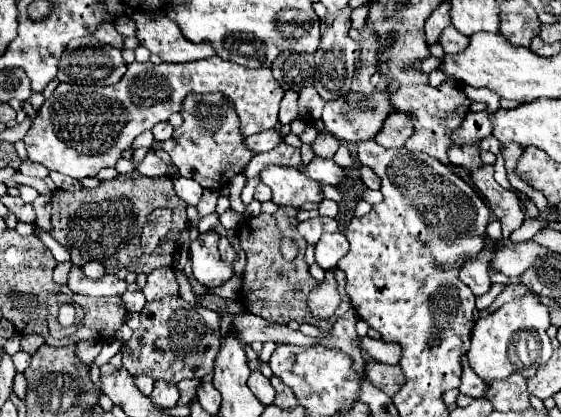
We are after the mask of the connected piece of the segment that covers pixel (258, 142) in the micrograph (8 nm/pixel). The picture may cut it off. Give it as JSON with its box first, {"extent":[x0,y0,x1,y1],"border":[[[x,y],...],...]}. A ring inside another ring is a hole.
{"extent":[246,129,282,153],"border":[[[274,129],[274,131],[262,131],[262,133],[258,133],[258,135],[252,135],[252,137],[246,137],[246,149],[250,147],[250,151],[252,153],[262,153],[262,151],[270,151],[270,149],[274,149],[278,143],[282,141],[282,137],[280,137],[280,133]]]}

